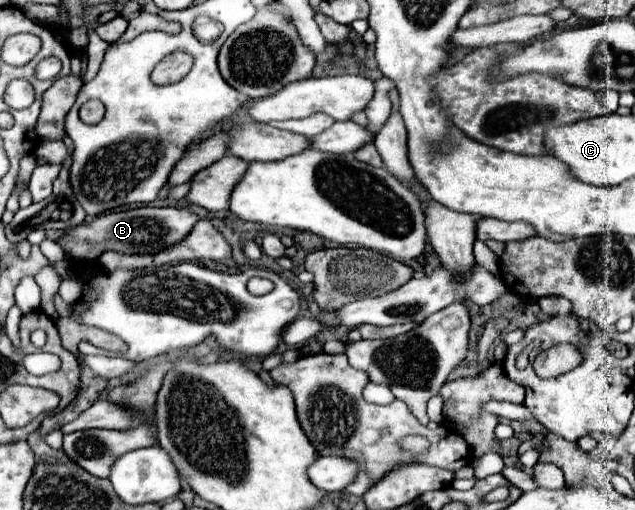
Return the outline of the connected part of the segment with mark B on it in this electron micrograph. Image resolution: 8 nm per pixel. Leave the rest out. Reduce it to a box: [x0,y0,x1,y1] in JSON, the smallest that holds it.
[59,207,199,259]

